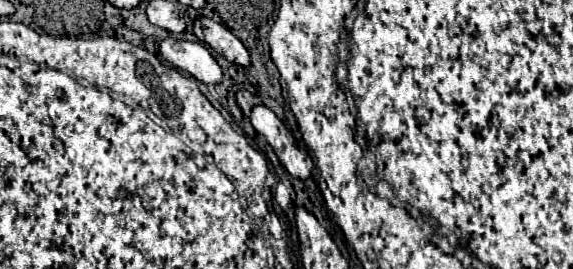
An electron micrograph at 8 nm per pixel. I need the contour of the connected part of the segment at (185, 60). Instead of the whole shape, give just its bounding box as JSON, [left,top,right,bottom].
[159,36,223,84]

